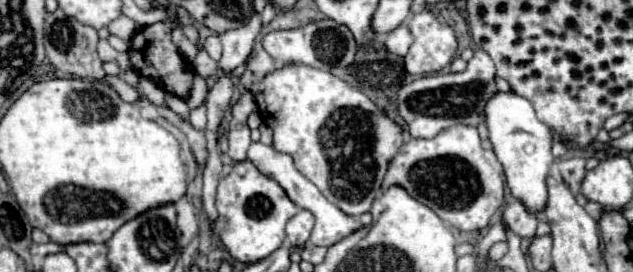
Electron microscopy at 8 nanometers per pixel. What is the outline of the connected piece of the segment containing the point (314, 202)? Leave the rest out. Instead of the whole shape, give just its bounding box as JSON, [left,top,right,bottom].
[247,142,361,246]

